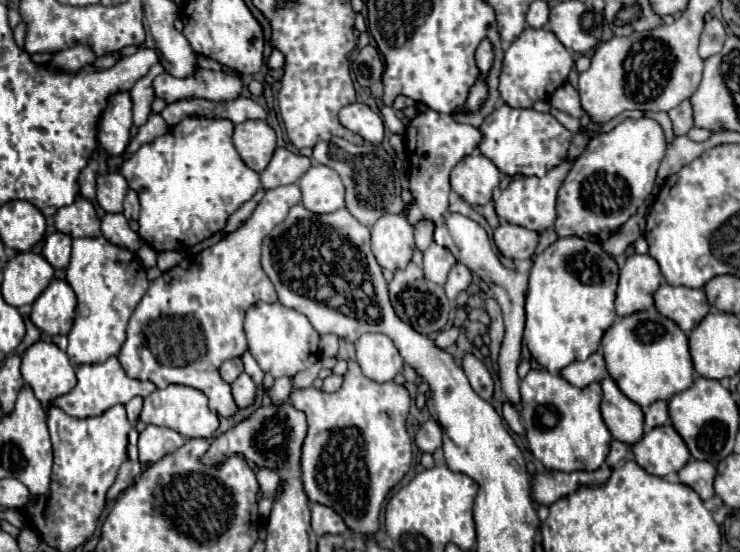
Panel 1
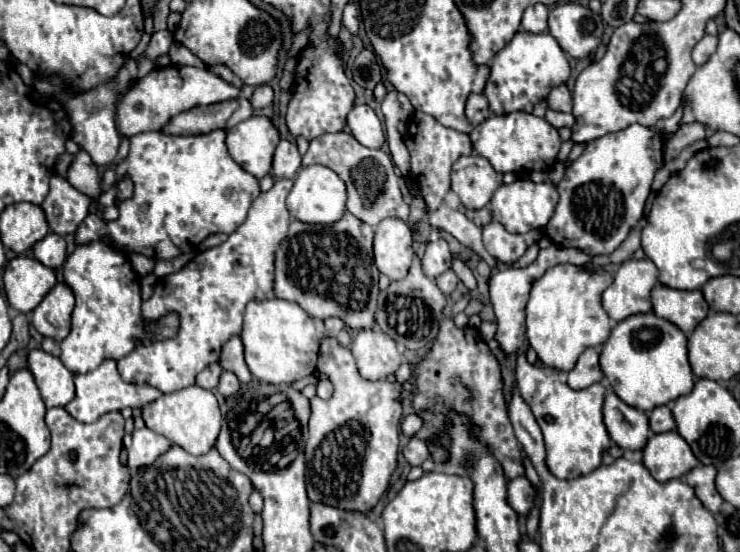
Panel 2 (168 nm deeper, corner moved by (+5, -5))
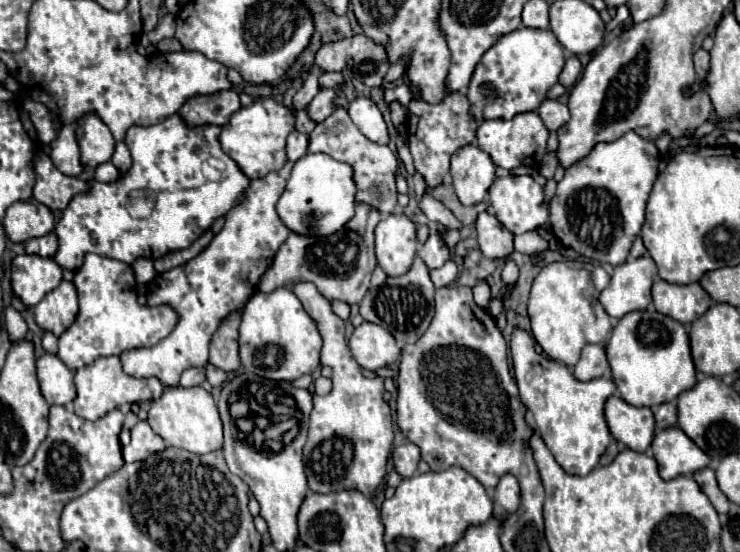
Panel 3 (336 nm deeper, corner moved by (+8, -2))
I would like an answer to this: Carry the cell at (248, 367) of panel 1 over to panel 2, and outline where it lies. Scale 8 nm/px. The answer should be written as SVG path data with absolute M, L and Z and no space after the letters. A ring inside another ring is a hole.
M231 337L223 349L221 349L221 359L219 359L219 365L225 369L225 371L233 371L237 375L237 379L241 383L247 383L247 365L245 365L245 359L243 359L243 343L241 343L241 337Z

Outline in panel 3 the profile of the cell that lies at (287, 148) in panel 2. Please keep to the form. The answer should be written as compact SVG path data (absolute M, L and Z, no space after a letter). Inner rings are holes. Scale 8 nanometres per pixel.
M294 130L294 132L288 136L288 142L286 142L288 162L296 162L298 158L302 158L302 156L308 152L306 148L308 148L308 136Z

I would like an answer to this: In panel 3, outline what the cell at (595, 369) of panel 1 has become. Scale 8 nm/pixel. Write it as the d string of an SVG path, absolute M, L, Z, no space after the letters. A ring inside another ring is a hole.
M586 344L582 348L582 356L574 366L574 376L578 380L594 380L602 378L608 372L608 360L604 346L600 344Z

